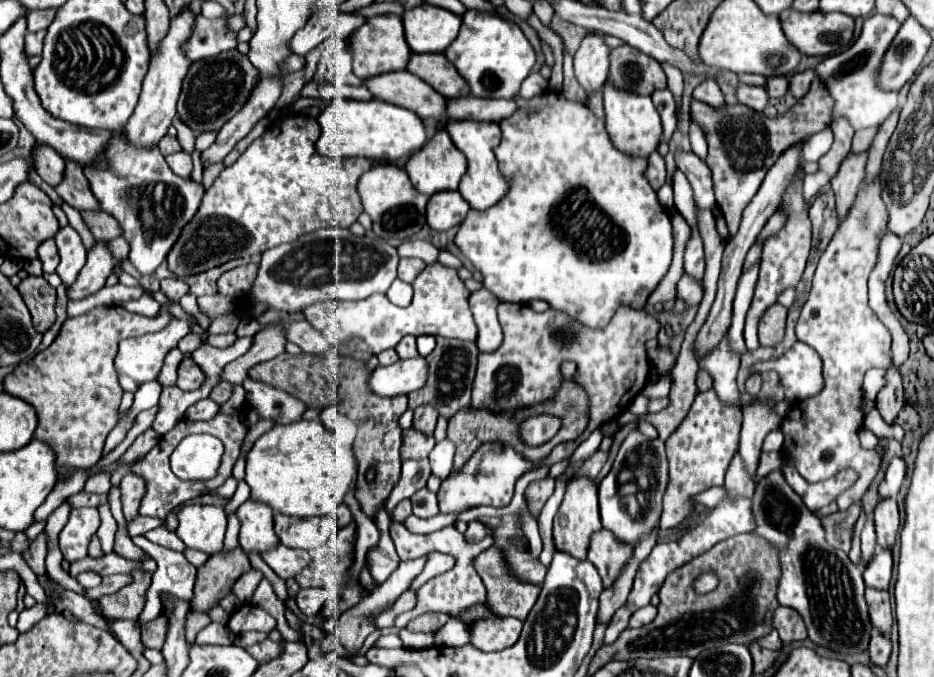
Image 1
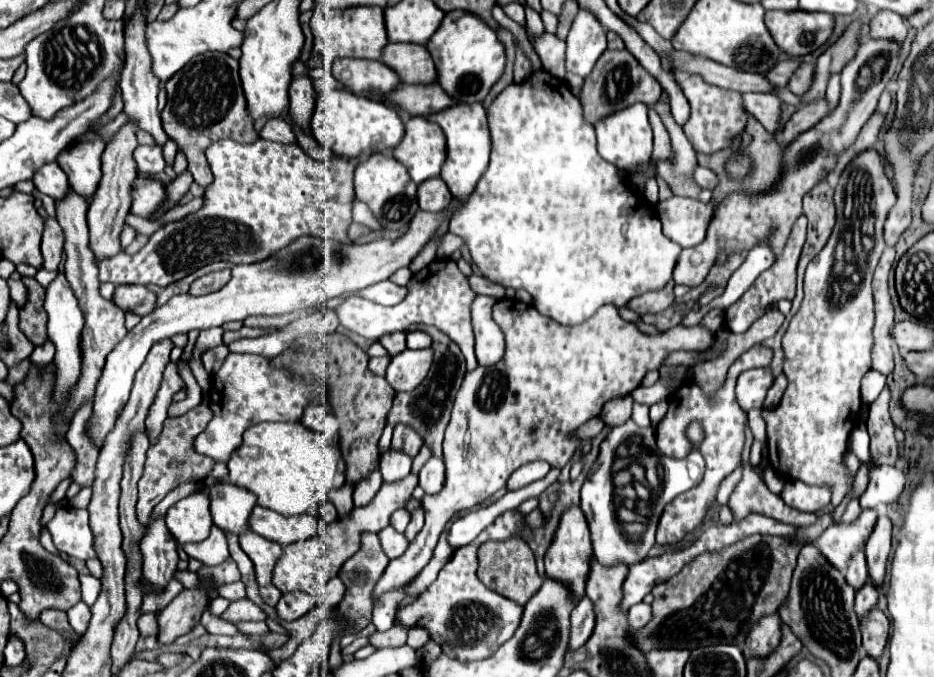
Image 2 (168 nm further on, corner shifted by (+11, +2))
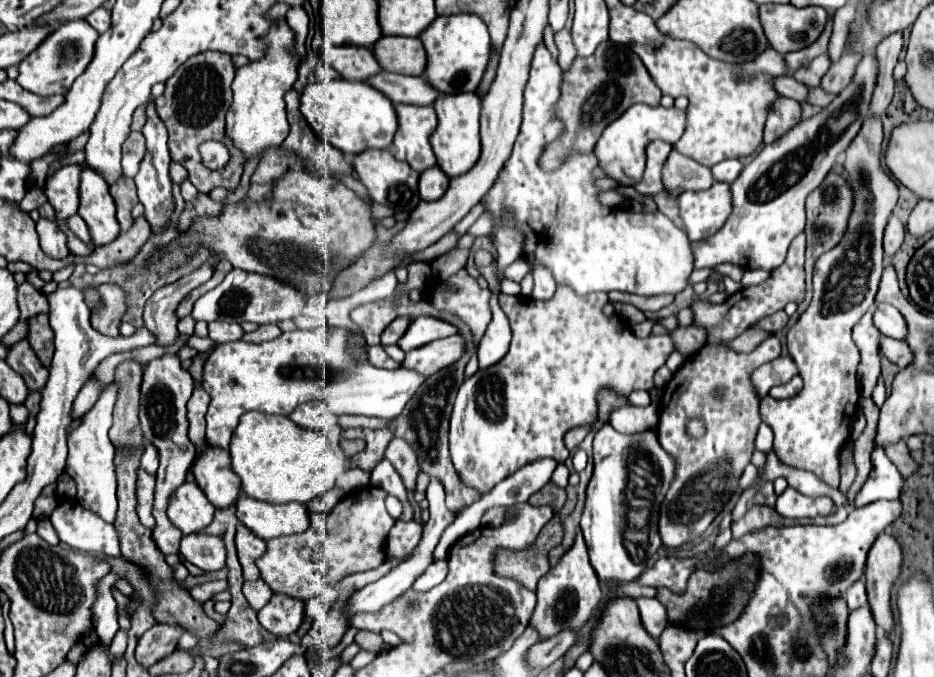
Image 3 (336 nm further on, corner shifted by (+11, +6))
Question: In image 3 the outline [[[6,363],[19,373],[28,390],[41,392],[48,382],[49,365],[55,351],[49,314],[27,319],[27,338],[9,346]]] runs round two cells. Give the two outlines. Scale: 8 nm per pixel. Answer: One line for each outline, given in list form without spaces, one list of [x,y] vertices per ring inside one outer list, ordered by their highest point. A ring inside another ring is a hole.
[[[39,313],[27,319],[27,339],[36,352],[38,360],[49,368],[55,351],[53,331],[49,325],[49,314]]]
[[[27,338],[18,343],[9,346],[6,356],[6,363],[19,373],[28,386],[28,390],[41,392],[44,384],[48,382],[49,368],[46,368],[41,361],[38,360],[36,352],[32,350]]]

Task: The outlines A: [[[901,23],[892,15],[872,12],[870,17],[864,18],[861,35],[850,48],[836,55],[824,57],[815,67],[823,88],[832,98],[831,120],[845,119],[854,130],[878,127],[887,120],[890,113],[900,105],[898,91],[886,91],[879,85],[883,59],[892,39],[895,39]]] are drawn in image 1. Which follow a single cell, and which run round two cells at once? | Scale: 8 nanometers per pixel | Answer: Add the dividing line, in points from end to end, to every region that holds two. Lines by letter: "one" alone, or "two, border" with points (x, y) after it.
A: one

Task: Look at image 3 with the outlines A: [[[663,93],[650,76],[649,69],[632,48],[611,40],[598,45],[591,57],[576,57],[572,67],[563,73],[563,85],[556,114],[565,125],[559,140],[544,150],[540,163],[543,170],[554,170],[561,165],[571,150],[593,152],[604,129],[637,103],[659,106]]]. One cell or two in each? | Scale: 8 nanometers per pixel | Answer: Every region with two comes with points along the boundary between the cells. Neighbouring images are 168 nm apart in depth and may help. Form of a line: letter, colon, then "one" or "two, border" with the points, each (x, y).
A: one

